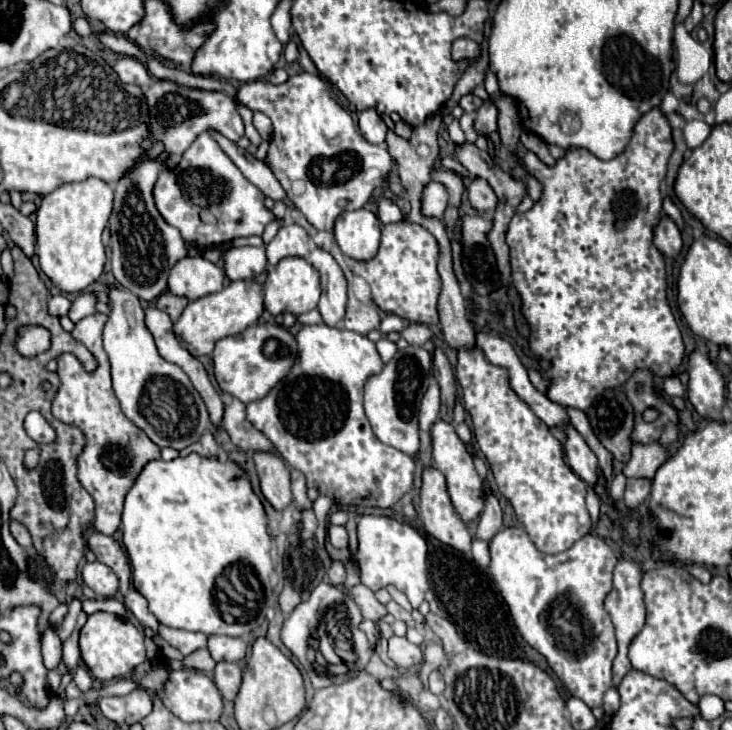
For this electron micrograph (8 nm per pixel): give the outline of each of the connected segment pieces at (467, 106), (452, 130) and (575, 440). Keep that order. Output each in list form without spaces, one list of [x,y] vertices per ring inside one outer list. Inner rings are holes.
[[[467,94],[467,96],[463,96],[463,98],[459,100],[459,106],[461,106],[465,112],[473,112],[473,110],[477,110],[481,104],[483,104],[483,100],[477,98],[477,96],[473,96],[473,94]]]
[[[454,119],[448,126],[449,138],[454,144],[466,142],[465,135],[460,128],[458,119]]]
[[[565,424],[565,436],[567,436],[565,454],[567,454],[567,462],[569,462],[571,470],[587,484],[595,484],[597,482],[597,458],[595,458],[595,454],[589,450],[589,446],[581,438],[581,434],[577,434],[575,426]]]

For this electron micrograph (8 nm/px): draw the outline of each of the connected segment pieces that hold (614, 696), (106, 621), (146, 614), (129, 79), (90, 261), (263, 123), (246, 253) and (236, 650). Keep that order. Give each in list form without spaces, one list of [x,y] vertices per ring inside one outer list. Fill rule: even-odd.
[[[611,686],[603,696],[603,710],[605,714],[615,714],[617,706],[619,706],[619,692],[615,686]]]
[[[95,612],[87,618],[85,626],[79,634],[79,648],[81,658],[97,680],[113,680],[129,676],[139,664],[147,660],[145,656],[145,634],[133,622],[125,622],[123,618],[109,614],[109,612]]]
[[[129,588],[127,592],[125,592],[125,606],[131,610],[131,614],[141,622],[141,624],[145,624],[145,626],[151,626],[153,630],[157,630],[157,626],[159,626],[159,622],[155,620],[155,616],[147,610],[147,600],[143,598],[143,594],[139,594],[135,588]]]
[[[129,56],[119,58],[119,62],[117,62],[117,66],[115,66],[115,72],[117,72],[117,76],[121,78],[121,82],[137,84],[137,86],[141,86],[141,88],[145,88],[145,86],[149,86],[149,84],[153,82],[153,78],[151,78],[151,74],[147,72],[147,68],[145,68],[139,60],[129,58]]]
[[[99,178],[63,184],[43,198],[35,220],[35,254],[39,258],[41,270],[53,280],[53,284],[61,292],[81,292],[101,276],[105,266],[105,248],[101,242],[101,234],[107,226],[111,208],[113,186],[101,182]]]
[[[255,112],[253,114],[253,126],[257,128],[257,132],[261,134],[263,140],[271,138],[271,120],[263,112]]]
[[[241,246],[241,248],[227,248],[223,250],[225,260],[225,274],[229,280],[251,280],[261,274],[267,266],[265,262],[265,248]]]
[[[209,636],[207,650],[215,662],[241,662],[247,654],[247,644],[243,638],[233,636]]]

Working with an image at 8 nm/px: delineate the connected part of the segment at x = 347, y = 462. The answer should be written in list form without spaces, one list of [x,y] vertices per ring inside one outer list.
[[[327,324],[303,326],[295,338],[297,362],[265,398],[247,404],[249,422],[273,442],[277,452],[281,452],[291,468],[305,474],[307,486],[315,486],[321,494],[329,496],[337,504],[391,508],[403,498],[403,494],[413,488],[415,462],[409,454],[393,446],[385,446],[373,434],[369,420],[365,418],[363,380],[383,368],[383,362],[375,350],[375,342],[371,342],[363,334],[343,328],[331,328]]]

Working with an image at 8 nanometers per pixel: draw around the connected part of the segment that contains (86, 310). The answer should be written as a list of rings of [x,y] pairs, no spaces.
[[[81,294],[73,300],[73,306],[69,310],[69,318],[73,322],[79,322],[81,318],[85,318],[93,312],[95,312],[95,296],[93,294]]]

